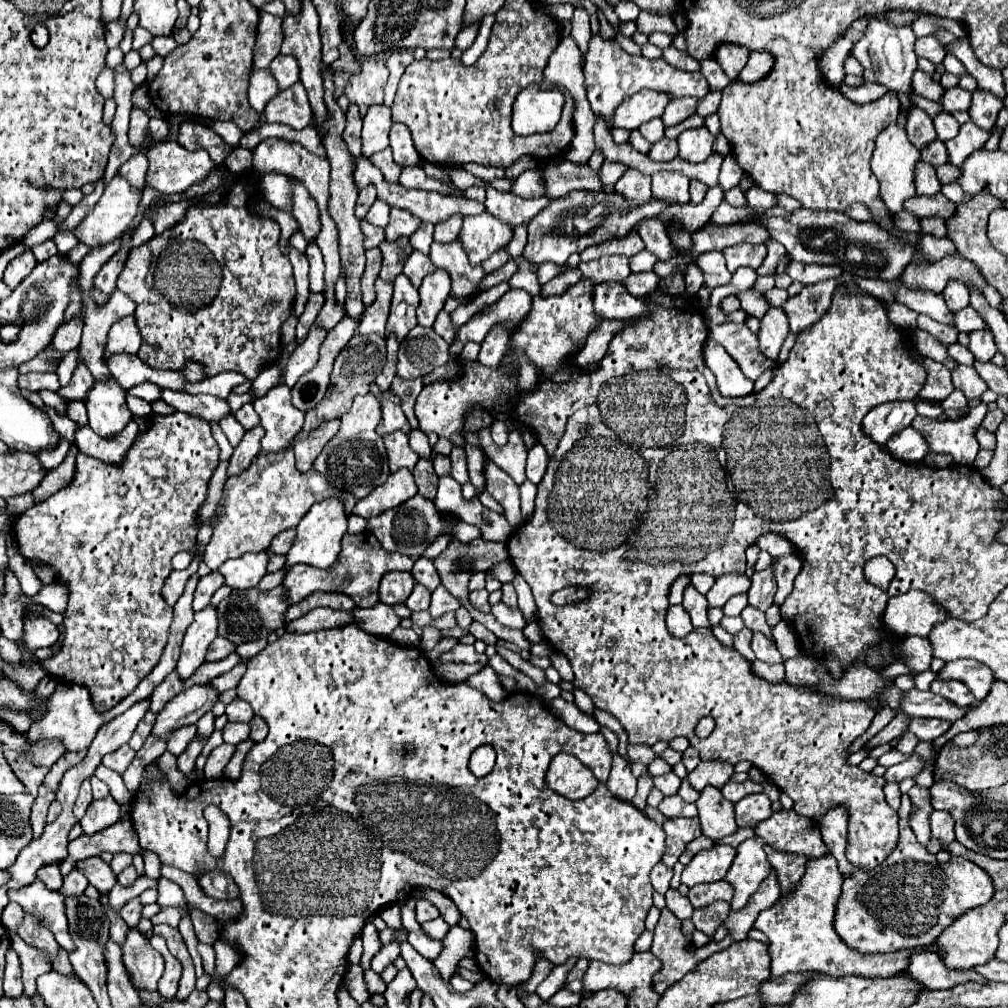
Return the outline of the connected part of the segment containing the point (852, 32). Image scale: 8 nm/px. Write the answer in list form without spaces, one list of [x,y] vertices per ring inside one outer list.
[[[850,27],[842,37],[838,37],[840,41],[834,41],[834,45],[830,45],[830,49],[826,49],[826,53],[822,53],[822,57],[818,59],[818,69],[824,75],[824,79],[838,87],[844,79],[844,59],[850,53],[854,41],[858,39],[858,33],[854,27]]]

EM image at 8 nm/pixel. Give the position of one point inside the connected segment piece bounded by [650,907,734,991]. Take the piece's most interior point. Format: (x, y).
(669, 945)

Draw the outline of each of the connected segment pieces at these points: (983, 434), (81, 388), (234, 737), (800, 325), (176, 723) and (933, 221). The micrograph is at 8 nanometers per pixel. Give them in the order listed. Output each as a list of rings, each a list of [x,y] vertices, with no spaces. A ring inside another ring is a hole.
[[[978,427],[976,439],[978,439],[980,447],[984,447],[984,449],[994,449],[994,445],[996,445],[996,435],[990,433],[990,431],[984,429],[984,427]]]
[[[78,353],[78,365],[76,365],[76,369],[72,373],[72,379],[58,393],[62,397],[68,397],[68,399],[82,399],[84,401],[86,399],[86,391],[92,387],[90,383],[94,383],[94,377],[92,377],[90,371],[86,371],[86,365],[82,363],[80,353]]]
[[[226,723],[224,727],[224,741],[236,745],[240,739],[248,739],[250,735],[250,725],[248,723]]]
[[[824,279],[814,285],[806,285],[798,295],[790,297],[782,309],[786,311],[790,319],[790,329],[794,333],[800,333],[802,329],[808,329],[816,321],[822,319],[822,315],[830,309],[832,305],[832,295],[834,289],[842,283],[844,279]]]
[[[196,685],[182,691],[158,713],[152,733],[156,733],[156,737],[168,739],[174,729],[196,723],[206,711],[212,709],[212,705],[218,701],[218,695],[220,691],[210,685]]]
[[[942,217],[920,219],[920,225],[922,225],[922,233],[932,233],[936,237],[944,237],[946,235],[946,225],[944,225]]]

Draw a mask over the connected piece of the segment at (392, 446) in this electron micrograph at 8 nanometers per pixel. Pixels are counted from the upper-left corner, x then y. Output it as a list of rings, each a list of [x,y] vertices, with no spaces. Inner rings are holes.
[[[402,431],[390,433],[384,437],[386,443],[386,451],[388,451],[388,461],[390,461],[390,471],[398,471],[400,467],[406,469],[414,469],[416,461],[420,459],[408,445],[408,435]]]

